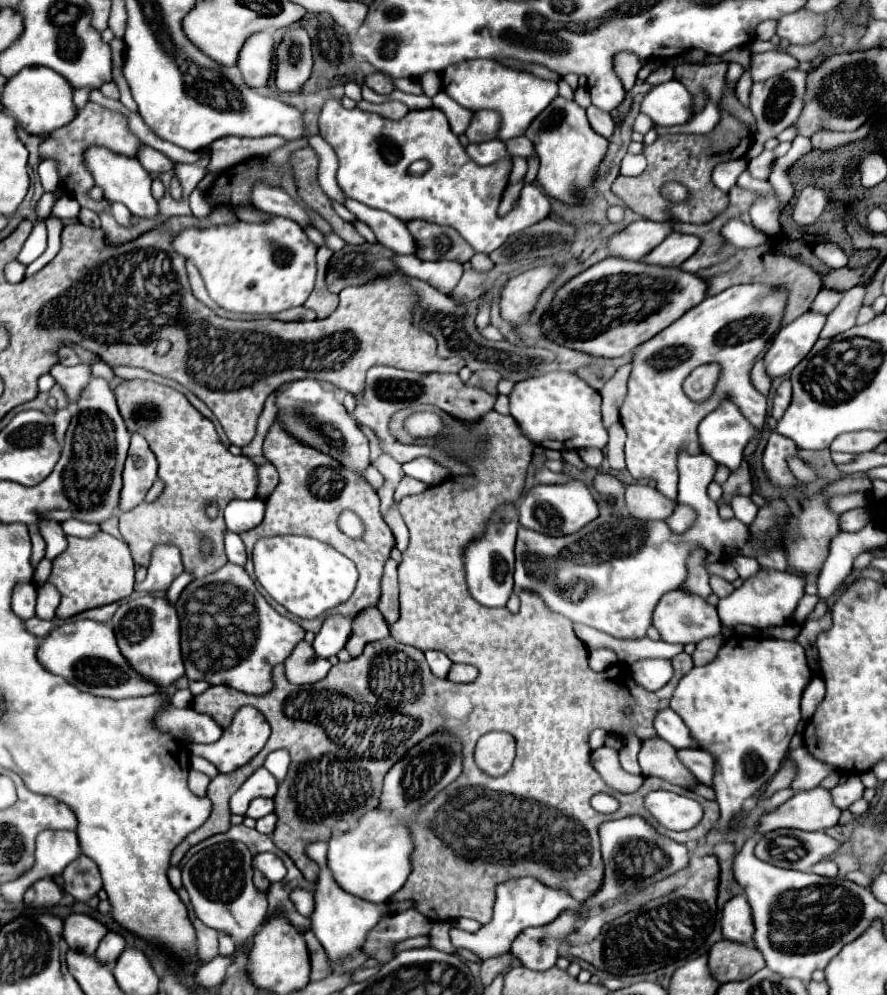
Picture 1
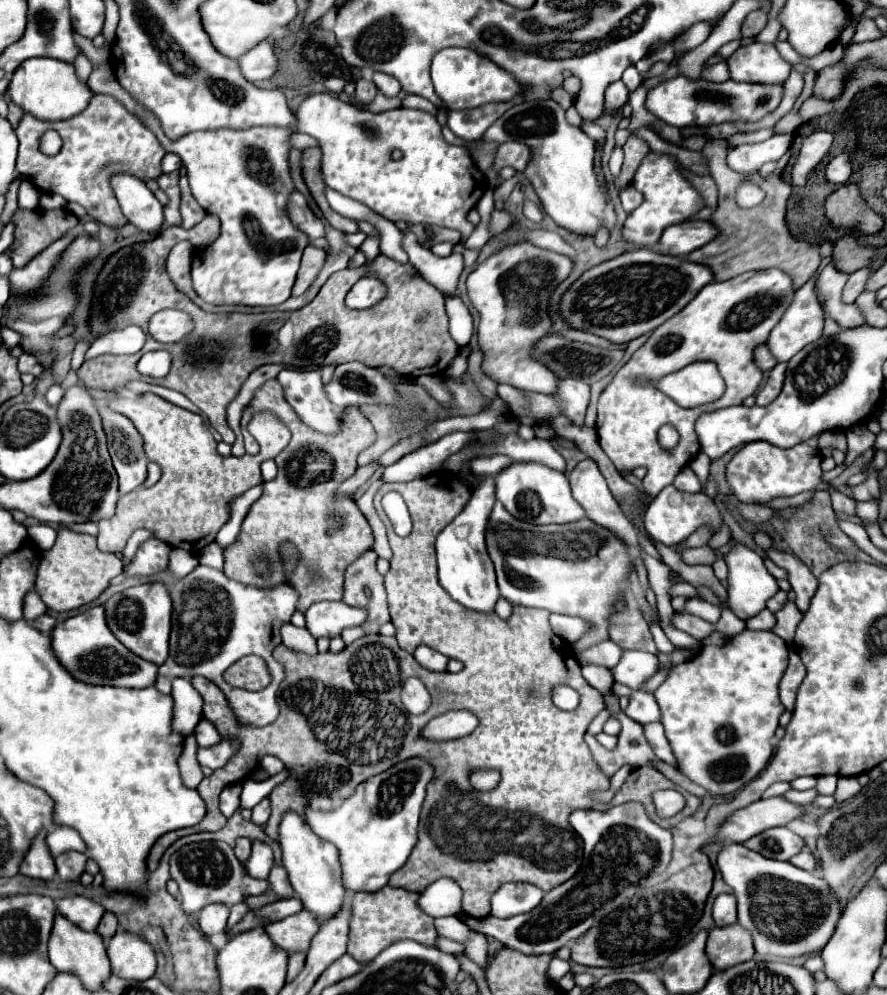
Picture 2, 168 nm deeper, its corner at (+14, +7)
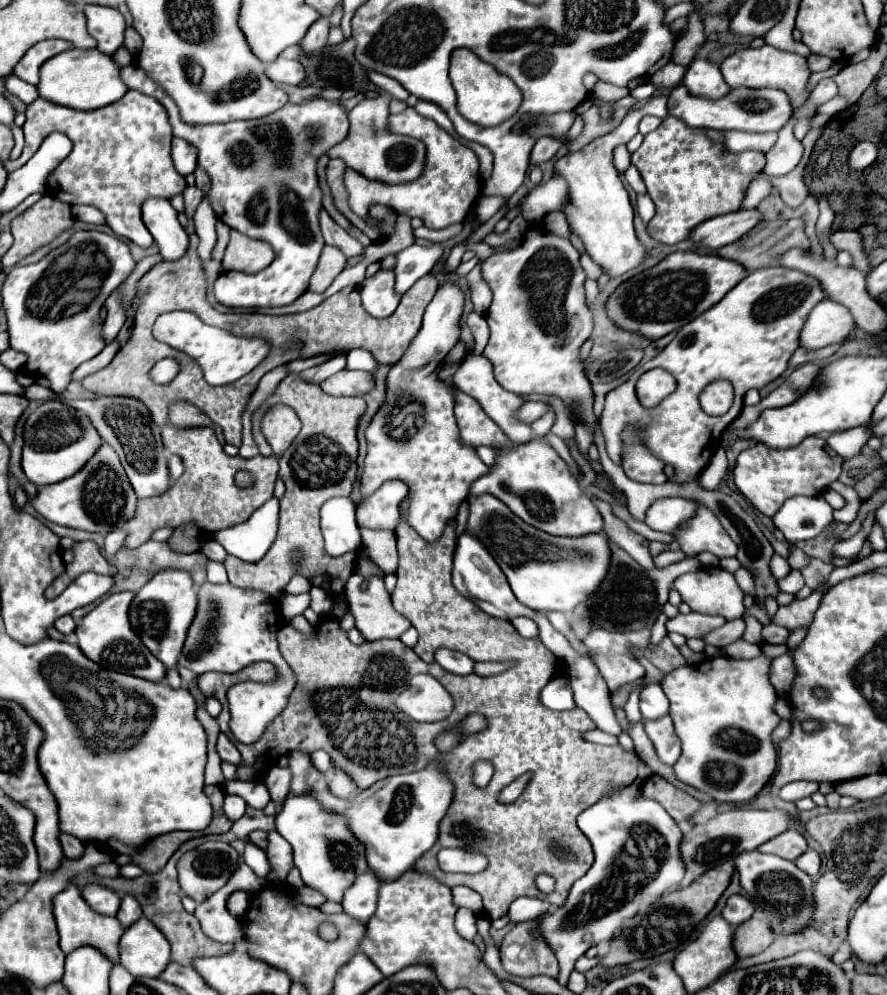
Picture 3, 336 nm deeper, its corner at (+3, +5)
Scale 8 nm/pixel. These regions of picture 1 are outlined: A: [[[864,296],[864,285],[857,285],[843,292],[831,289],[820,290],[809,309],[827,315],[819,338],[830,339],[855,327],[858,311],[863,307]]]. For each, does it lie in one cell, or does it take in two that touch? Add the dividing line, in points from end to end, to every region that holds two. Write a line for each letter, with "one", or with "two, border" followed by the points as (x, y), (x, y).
A: two, border (843, 292), (835, 306), (826, 314)

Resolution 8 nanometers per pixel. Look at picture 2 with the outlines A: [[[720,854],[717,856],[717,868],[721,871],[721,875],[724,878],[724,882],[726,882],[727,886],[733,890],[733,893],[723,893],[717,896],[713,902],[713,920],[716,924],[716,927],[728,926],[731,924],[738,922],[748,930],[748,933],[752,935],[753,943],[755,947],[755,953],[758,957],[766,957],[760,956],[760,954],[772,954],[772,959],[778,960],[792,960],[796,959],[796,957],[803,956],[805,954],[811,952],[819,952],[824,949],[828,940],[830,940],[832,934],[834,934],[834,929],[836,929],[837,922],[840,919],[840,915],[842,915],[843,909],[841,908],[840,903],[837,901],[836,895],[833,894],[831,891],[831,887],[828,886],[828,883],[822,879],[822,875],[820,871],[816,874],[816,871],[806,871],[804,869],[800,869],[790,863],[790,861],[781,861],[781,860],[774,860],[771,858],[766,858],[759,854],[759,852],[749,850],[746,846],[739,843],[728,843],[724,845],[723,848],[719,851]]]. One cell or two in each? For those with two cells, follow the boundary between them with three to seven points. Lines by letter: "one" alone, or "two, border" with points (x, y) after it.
A: two, border (733, 893), (736, 901), (737, 920)

